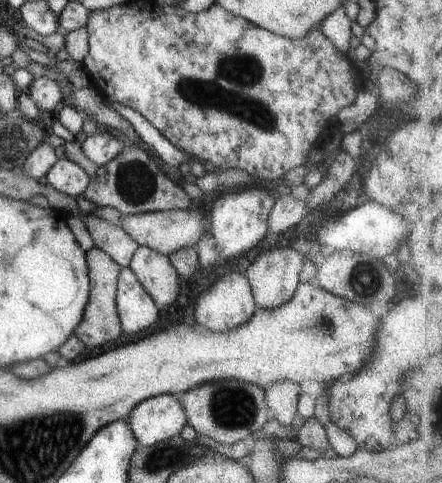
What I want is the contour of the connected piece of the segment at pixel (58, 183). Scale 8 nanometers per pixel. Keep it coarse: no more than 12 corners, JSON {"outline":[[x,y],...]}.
{"outline":[[57,159],[44,176],[47,185],[73,198],[89,184],[85,170]]}

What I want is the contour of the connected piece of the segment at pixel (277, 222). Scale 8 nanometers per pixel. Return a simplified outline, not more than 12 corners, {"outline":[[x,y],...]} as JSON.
{"outline":[[277,195],[269,209],[269,232],[285,232],[306,215],[303,201]]}

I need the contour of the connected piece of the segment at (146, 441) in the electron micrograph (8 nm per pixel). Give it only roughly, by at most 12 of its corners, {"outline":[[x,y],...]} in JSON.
{"outline":[[181,394],[133,406],[125,420],[148,447],[181,432]]}

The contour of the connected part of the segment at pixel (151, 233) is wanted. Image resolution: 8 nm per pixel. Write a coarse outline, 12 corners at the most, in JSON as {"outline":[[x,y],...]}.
{"outline":[[188,209],[122,216],[139,246],[169,255],[209,224]]}

